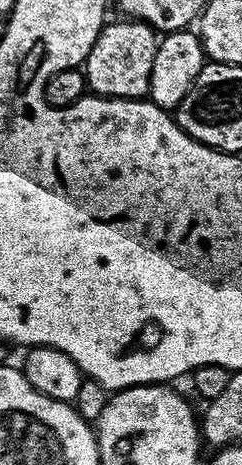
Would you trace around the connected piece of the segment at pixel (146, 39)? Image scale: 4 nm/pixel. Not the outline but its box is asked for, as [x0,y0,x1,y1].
[81,17,159,99]

